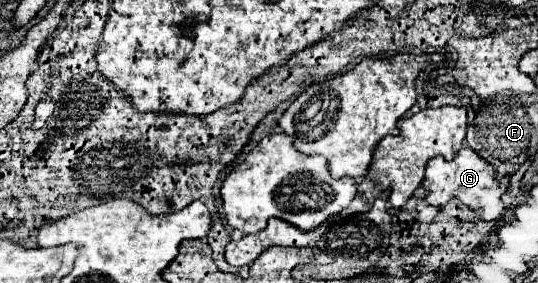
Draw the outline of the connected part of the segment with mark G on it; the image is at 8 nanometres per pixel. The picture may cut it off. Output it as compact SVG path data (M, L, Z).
M469 146L461 148L453 160L443 160L441 156L431 158L427 164L425 182L427 182L427 202L431 206L445 206L451 198L459 198L465 206L475 206L483 200L499 198L509 188L509 176L497 178L495 168L485 158L479 158L479 154Z

